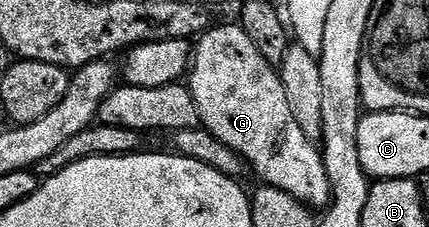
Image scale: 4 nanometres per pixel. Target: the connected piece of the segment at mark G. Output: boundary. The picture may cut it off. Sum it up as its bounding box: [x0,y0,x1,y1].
[188,24,330,211]

